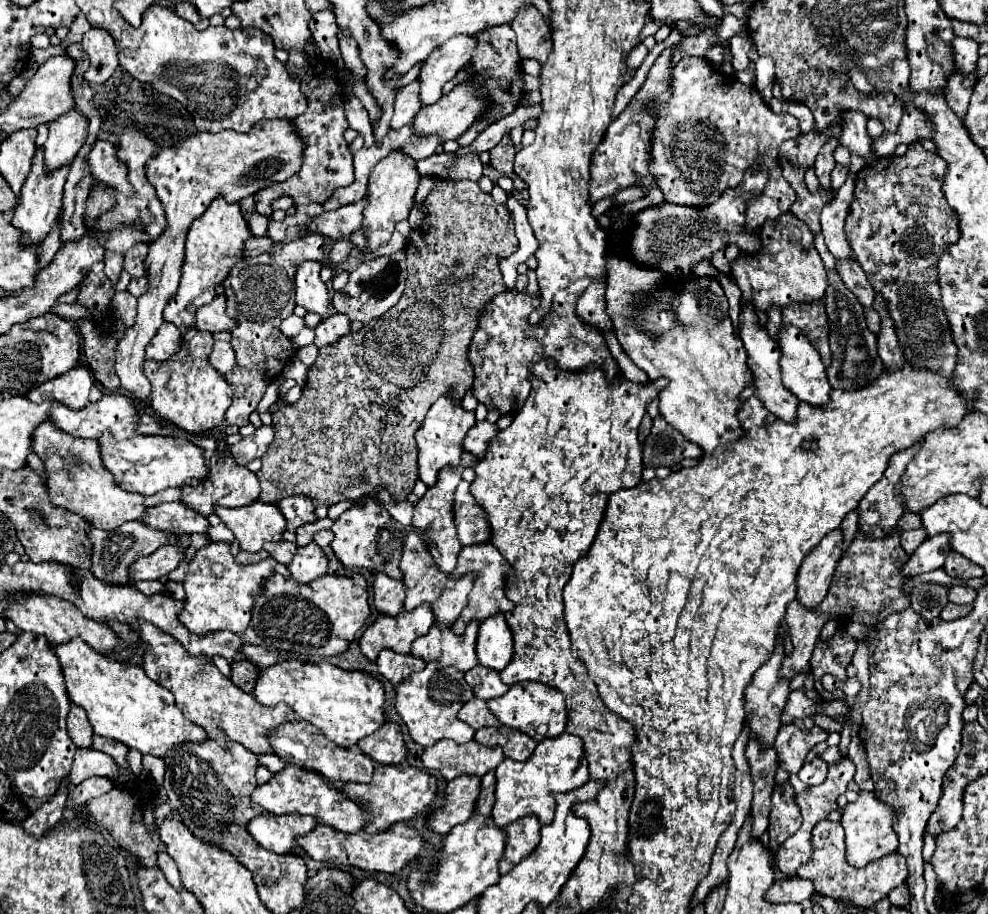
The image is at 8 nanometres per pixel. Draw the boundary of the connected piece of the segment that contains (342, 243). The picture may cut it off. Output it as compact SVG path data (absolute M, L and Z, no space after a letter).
M338 237L338 239L336 239L332 245L330 245L328 259L332 259L334 263L340 263L340 261L348 259L350 251L352 251L352 243L350 243L348 239L342 239L342 237Z

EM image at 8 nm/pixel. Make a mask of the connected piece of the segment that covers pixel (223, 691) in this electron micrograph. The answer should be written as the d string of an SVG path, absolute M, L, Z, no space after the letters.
M136 621L138 627L140 627L140 643L144 647L144 659L142 659L142 669L146 671L146 675L150 675L158 685L166 687L174 697L176 697L176 705L178 709L184 713L186 719L190 719L192 723L200 725L202 729L206 729L208 737L210 739L216 739L220 741L220 745L224 745L224 741L220 739L220 731L230 739L230 741L236 741L240 745L244 745L248 751L252 753L272 753L270 749L270 743L268 743L268 731L274 729L276 725L282 725L282 723L288 723L292 719L296 719L296 713L288 707L288 705L282 705L278 703L276 707L264 707L260 705L258 701L248 701L252 695L244 693L242 689L238 689L228 677L224 677L216 665L212 661L206 661L206 657L198 655L190 655L180 641L174 641L174 637L170 637L168 633L162 633L156 625L148 623L148 621Z

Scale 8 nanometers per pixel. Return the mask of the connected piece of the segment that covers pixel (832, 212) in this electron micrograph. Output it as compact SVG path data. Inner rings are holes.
M850 175L846 179L846 183L836 191L834 201L830 205L826 205L820 213L820 225L822 225L822 235L826 241L826 247L836 259L852 255L850 243L846 241L846 235L844 235L844 219L850 209L852 193L854 193L854 175Z

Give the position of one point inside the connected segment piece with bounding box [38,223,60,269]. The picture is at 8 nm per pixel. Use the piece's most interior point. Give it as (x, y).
(48, 249)

